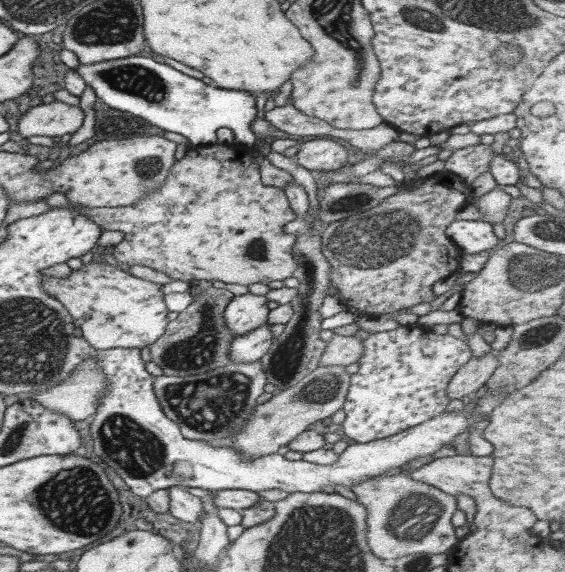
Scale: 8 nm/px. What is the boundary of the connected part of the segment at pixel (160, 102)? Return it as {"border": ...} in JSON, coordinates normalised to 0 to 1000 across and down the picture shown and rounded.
{"border":[[[221,98],[211,103],[168,110],[154,115],[136,115],[129,121],[152,149],[166,156],[168,166],[186,184],[202,192],[225,194],[253,212],[288,226],[317,233],[335,247],[336,255],[363,255],[382,252],[382,233],[388,222],[409,227],[416,253],[448,257],[453,238],[441,226],[444,212],[464,199],[451,189],[451,166],[430,157],[396,157],[375,147],[363,149],[304,121],[299,114],[278,110],[271,101],[258,98]]]}

